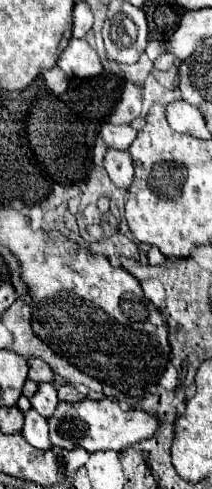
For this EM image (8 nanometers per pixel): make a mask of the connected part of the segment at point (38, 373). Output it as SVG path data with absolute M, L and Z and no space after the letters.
M29 359L29 379L35 383L53 383L53 371L43 359Z

